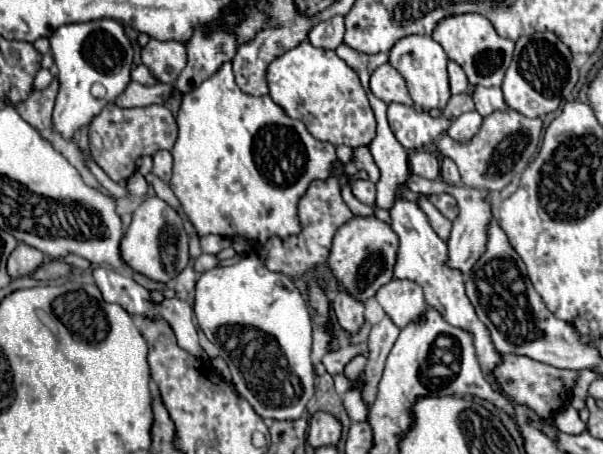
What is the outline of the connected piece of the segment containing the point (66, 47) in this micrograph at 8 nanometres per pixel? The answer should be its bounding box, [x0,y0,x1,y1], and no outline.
[49,19,133,141]

